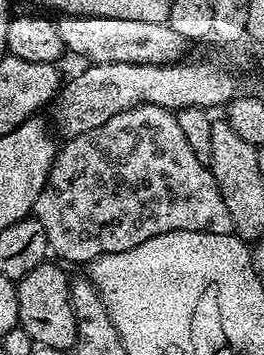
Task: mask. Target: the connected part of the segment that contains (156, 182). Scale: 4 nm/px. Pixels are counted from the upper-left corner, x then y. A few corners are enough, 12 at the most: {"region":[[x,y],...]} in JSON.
{"region":[[171,109],[67,139],[34,203],[59,261],[231,235]]}

